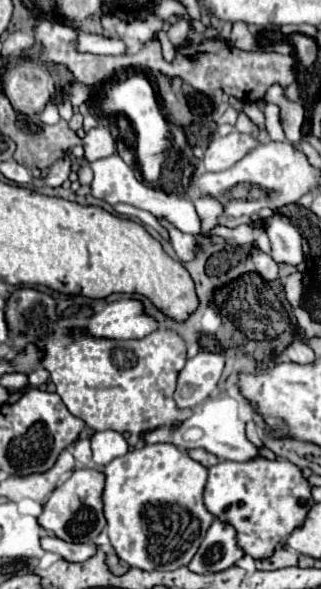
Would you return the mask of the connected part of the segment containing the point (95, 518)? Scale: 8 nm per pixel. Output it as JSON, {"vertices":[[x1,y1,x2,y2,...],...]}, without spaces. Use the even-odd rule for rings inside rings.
{"vertices":[[90,468,74,470,72,476,64,484,60,484,46,500,44,510,38,516,38,524,64,542,92,544,106,526,102,514,102,498,100,498,102,488,104,488,104,474,100,474,98,470,90,470]]}

